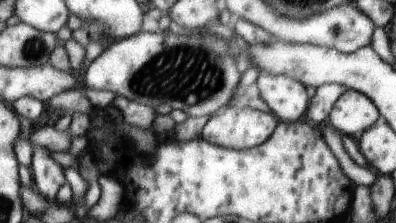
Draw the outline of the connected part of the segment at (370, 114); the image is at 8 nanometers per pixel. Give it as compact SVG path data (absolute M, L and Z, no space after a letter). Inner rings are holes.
M348 89L344 90L343 96L334 104L327 124L358 143L365 131L375 127L380 116L378 106L370 97Z

